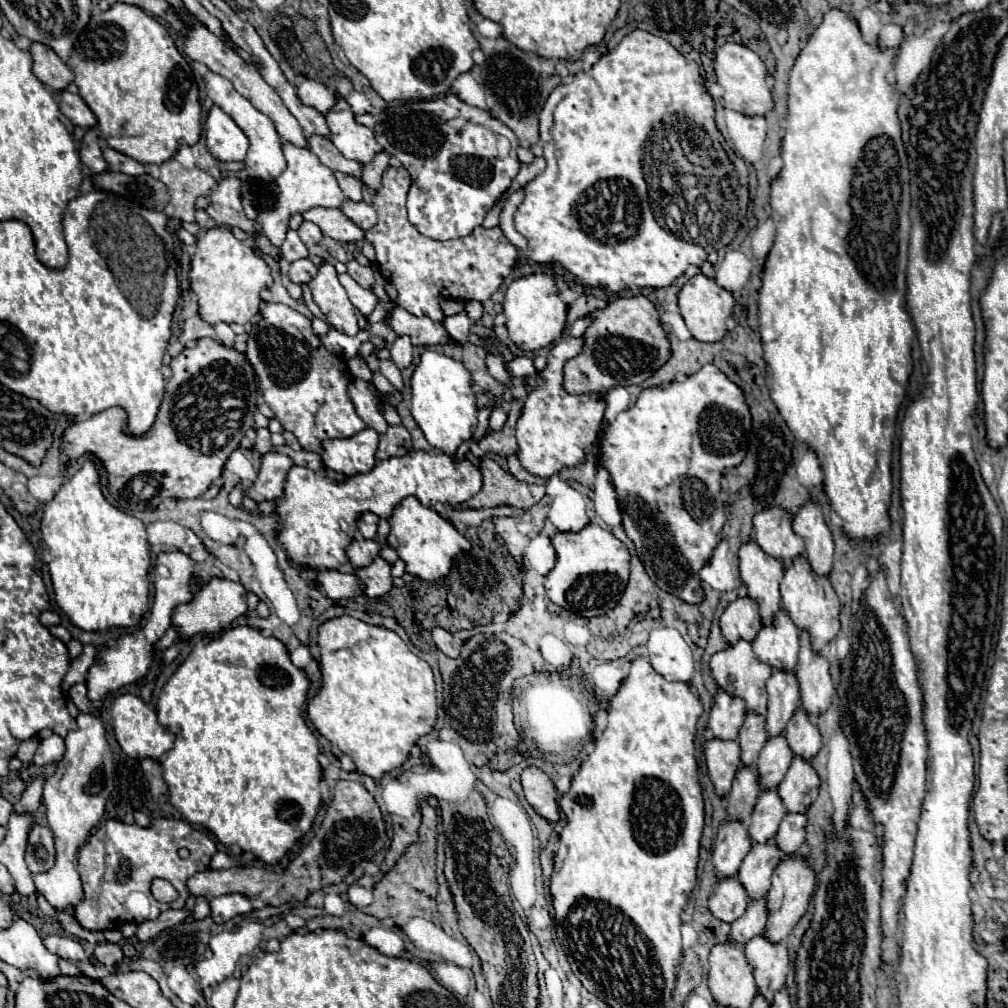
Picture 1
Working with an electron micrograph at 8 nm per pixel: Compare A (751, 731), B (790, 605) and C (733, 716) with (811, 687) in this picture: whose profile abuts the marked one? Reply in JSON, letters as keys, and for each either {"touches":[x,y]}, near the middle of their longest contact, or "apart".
{"A":"apart","B":{"touches":[810,642]},"C":"apart"}

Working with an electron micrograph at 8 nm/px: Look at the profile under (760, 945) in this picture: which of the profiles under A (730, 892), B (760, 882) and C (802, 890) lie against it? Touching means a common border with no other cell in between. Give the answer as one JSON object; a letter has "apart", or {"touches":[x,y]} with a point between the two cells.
{"A":"apart","B":"apart","C":{"touches":[770,940]}}

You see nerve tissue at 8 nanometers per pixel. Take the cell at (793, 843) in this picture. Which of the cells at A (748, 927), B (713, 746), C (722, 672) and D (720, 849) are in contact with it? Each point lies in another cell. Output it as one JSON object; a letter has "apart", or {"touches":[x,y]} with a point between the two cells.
{"A":"apart","B":"apart","C":"apart","D":"apart"}

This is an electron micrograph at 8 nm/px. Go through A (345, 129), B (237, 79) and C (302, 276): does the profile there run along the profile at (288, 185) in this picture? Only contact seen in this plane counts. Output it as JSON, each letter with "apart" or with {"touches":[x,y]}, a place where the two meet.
{"A":"apart","B":{"touches":[296,145]},"C":"apart"}

